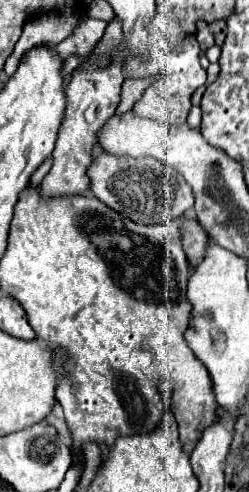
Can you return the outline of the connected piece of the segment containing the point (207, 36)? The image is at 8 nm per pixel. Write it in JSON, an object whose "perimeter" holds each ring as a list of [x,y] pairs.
{"perimeter":[[[209,28],[199,30],[199,32],[197,32],[197,40],[199,40],[199,46],[201,46],[201,52],[203,52],[203,54],[215,44],[215,42],[213,42],[213,32],[211,32]]]}

